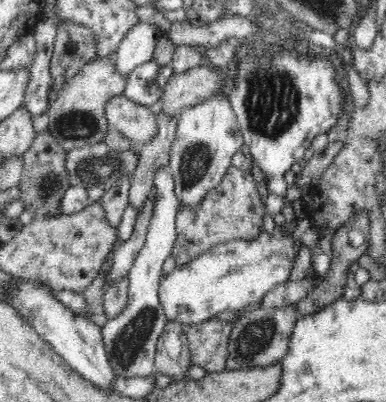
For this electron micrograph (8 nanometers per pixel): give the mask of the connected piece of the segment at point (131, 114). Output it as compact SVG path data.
M125 96L115 97L107 105L107 119L109 128L118 130L138 147L156 136L158 121L155 109L135 103Z

